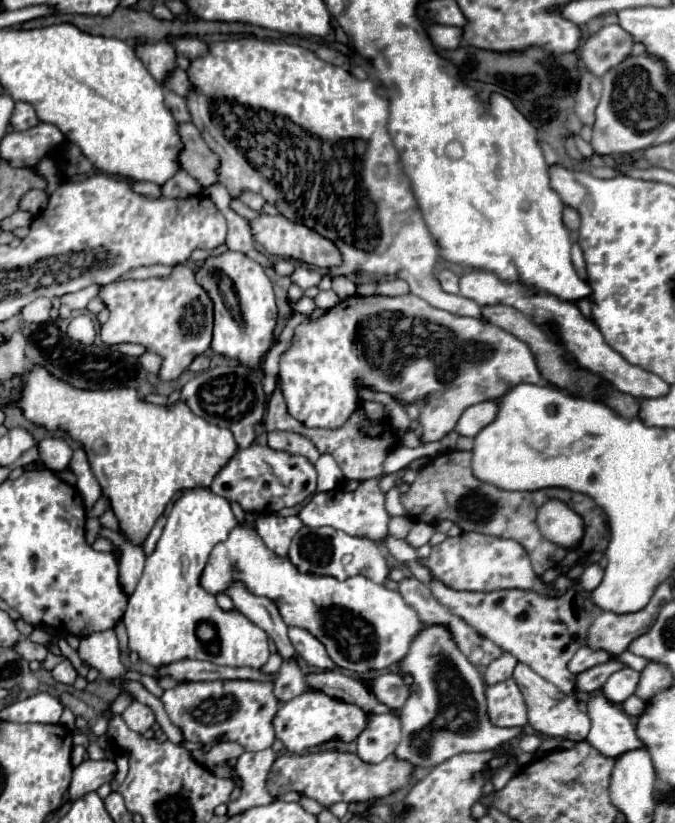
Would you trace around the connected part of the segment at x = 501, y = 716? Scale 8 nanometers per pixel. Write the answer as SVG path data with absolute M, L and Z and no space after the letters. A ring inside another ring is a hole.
M513 680L487 686L485 694L487 694L489 718L495 726L525 726L527 724L527 708Z

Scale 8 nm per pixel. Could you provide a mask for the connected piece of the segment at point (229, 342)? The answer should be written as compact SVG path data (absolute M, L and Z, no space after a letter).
M227 250L221 256L205 260L197 272L197 282L209 292L215 304L211 348L251 370L263 370L265 354L277 342L273 336L277 326L277 304L265 268L241 252Z

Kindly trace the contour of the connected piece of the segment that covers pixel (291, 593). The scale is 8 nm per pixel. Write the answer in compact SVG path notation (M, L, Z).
M241 526L213 548L201 576L201 586L211 594L219 594L235 580L241 580L249 592L275 600L287 626L309 630L325 644L339 668L355 674L383 670L399 662L415 636L425 628L419 614L403 602L397 590L387 590L363 576L339 582L329 576L301 574L289 558L271 552L255 530Z

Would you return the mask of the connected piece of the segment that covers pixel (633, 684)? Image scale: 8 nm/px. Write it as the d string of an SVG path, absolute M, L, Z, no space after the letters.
M623 668L623 670L611 674L601 690L609 702L623 704L629 696L635 694L635 690L639 686L639 678L641 678L639 672L635 672L631 668Z

